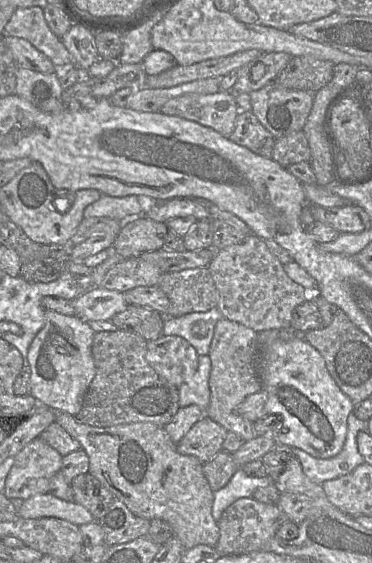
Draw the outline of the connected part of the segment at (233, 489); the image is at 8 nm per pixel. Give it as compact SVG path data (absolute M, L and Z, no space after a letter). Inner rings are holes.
M240 467L230 481L214 492L212 516L218 521L223 511L240 498L252 497L259 487L265 487L276 482L267 474L264 477L249 477Z

